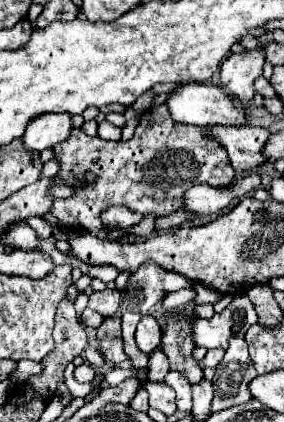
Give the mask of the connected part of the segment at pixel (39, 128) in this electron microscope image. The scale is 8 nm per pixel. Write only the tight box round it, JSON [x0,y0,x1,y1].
[21,114,69,152]

